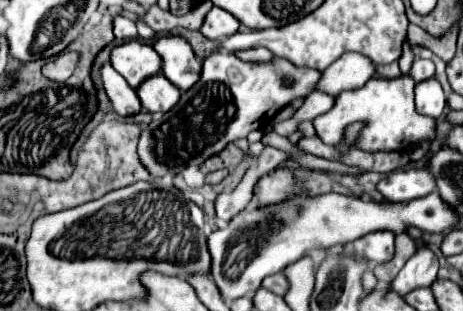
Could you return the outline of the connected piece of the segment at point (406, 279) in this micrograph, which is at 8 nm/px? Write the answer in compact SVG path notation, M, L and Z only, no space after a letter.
M424 243L416 249L416 253L408 259L402 267L398 277L392 281L392 289L398 295L406 295L416 287L430 287L438 273L438 257L434 251Z

